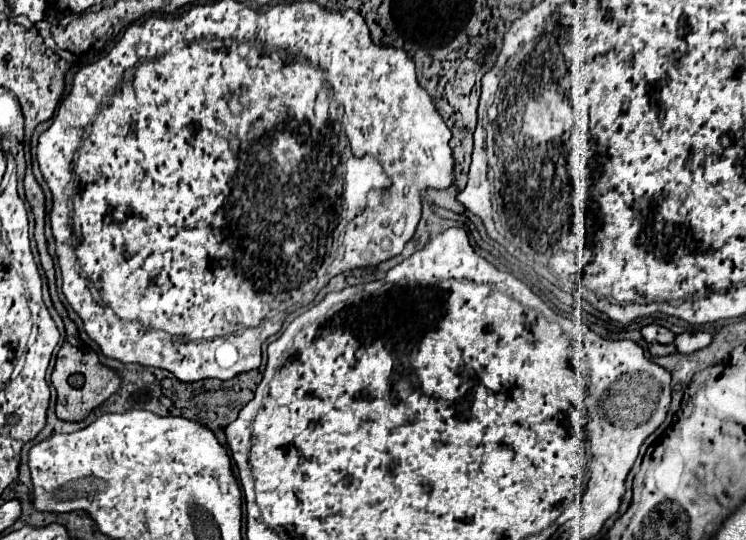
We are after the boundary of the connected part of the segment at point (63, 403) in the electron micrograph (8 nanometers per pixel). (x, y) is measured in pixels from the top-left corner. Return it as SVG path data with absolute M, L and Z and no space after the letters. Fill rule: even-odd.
M68 341L58 353L56 367L50 379L56 389L56 417L62 421L82 421L94 407L104 403L120 387L120 379L116 377L116 373L100 365L98 355L92 349L84 345L74 347Z

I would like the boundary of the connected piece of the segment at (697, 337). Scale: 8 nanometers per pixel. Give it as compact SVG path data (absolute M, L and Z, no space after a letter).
M686 331L686 333L680 333L674 337L676 353L682 353L682 355L704 349L710 345L710 341L712 341L712 335L704 333L704 331Z

